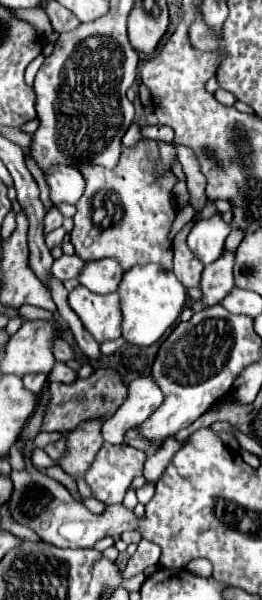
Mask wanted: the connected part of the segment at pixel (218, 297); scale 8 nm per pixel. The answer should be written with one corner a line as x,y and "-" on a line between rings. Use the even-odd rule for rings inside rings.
224,249
222,257
214,263
204,267
200,289
204,293
204,301
208,305
220,303
232,289
234,289
234,277
232,277
232,265
234,265
234,253

